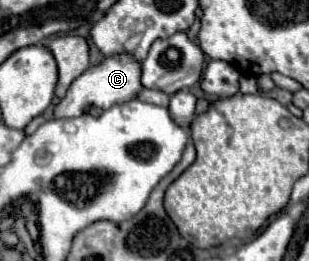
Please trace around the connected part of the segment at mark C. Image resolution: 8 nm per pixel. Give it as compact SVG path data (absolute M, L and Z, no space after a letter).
M119 54L119 56L105 58L99 66L87 68L87 72L83 72L79 78L73 80L71 88L67 90L67 96L55 106L55 118L75 118L87 112L91 106L111 108L111 104L131 100L143 88L139 76L141 76L141 66L135 60L131 60L131 56Z

